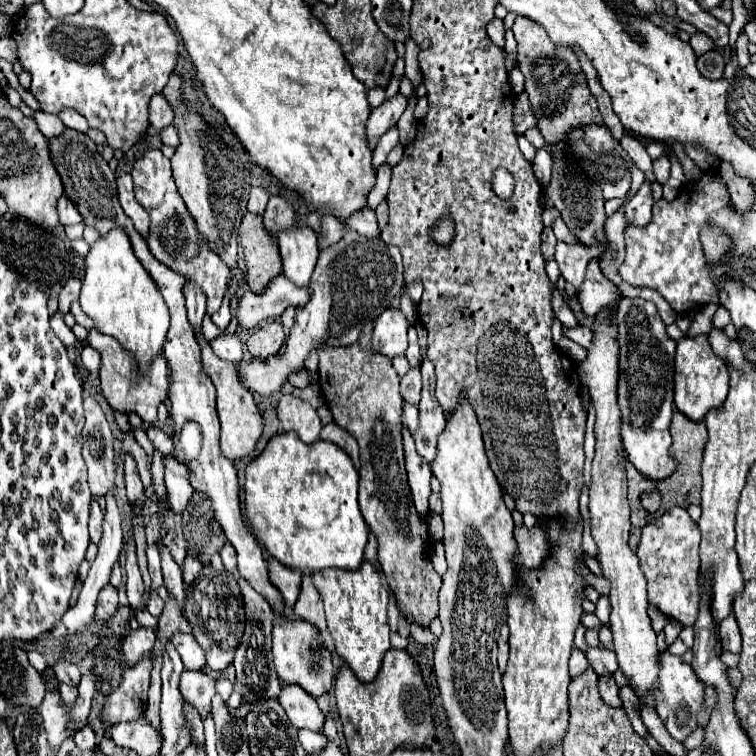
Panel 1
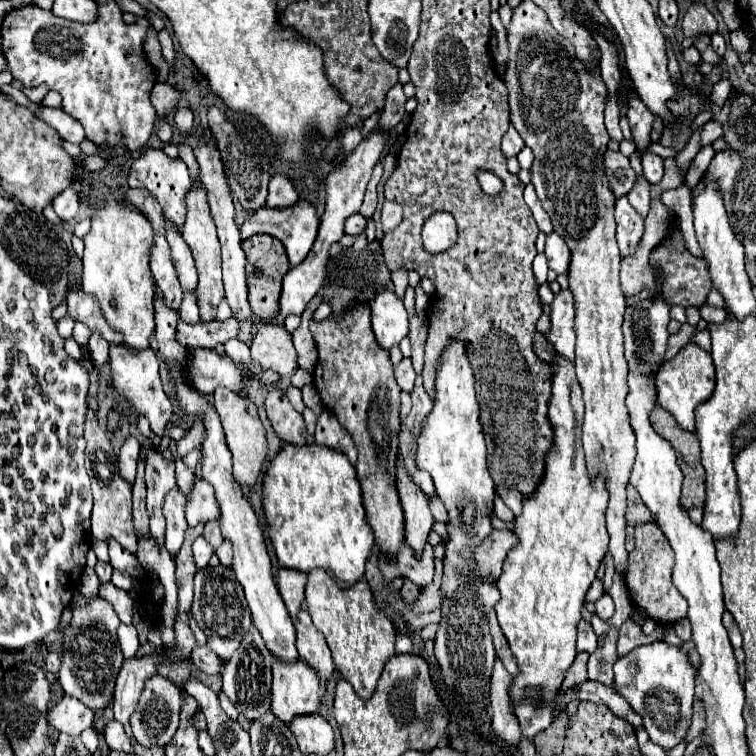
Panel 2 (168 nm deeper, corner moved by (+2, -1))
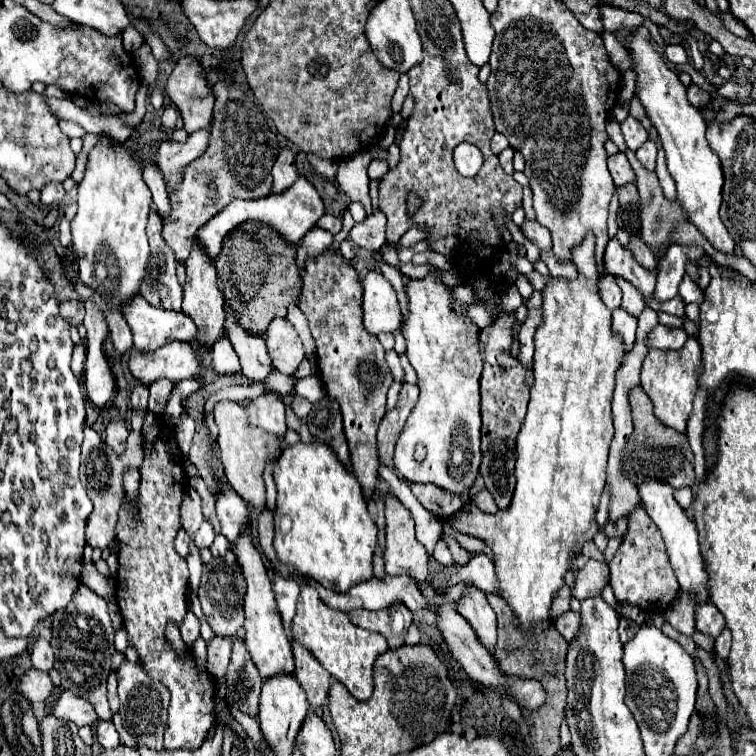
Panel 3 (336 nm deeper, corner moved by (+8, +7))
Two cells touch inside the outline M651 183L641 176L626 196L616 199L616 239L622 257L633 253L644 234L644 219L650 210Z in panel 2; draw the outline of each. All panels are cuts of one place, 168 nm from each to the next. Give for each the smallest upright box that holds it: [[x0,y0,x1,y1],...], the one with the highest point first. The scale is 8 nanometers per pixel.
[[626,176,651,217],[614,196,644,257]]

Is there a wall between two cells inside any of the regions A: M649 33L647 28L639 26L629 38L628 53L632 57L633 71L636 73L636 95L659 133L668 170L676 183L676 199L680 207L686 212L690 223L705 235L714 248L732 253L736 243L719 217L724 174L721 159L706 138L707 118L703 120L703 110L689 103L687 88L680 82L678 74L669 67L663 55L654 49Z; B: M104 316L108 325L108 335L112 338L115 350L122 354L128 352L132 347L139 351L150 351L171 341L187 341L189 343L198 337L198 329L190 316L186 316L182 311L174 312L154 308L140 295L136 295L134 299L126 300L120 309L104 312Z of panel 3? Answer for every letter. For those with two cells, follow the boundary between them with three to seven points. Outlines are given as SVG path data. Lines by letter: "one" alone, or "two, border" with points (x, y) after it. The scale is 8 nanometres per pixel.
A: one
B: two, border (120, 309), (120, 313), (132, 333), (133, 346)

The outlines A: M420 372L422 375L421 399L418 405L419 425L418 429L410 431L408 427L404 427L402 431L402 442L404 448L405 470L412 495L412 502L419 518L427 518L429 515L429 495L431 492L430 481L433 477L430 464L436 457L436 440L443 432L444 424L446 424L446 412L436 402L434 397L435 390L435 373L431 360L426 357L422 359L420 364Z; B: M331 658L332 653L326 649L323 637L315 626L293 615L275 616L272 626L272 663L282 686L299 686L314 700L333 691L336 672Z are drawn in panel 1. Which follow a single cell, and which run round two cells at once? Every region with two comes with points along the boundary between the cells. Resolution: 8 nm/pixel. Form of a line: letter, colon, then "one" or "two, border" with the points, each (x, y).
A: two, border (412, 431), (411, 436), (415, 449), (430, 463)
B: one

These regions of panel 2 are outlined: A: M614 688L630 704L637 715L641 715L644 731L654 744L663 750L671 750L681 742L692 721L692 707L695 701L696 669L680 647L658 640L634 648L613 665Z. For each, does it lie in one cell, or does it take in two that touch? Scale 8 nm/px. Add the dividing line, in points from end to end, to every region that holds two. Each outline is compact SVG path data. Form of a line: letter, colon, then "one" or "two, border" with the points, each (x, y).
A: one

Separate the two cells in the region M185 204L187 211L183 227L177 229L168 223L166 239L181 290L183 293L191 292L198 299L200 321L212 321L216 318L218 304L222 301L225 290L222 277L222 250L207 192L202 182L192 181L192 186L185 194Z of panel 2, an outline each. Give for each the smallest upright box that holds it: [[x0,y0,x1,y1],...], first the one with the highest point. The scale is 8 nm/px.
[[180,181,225,321],[166,224,198,299]]

